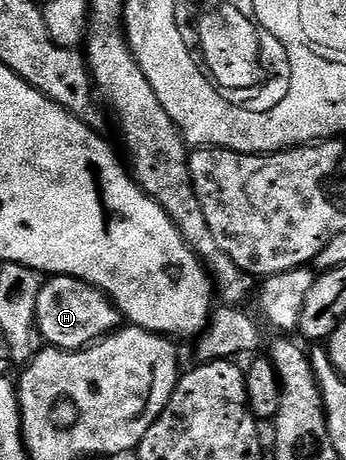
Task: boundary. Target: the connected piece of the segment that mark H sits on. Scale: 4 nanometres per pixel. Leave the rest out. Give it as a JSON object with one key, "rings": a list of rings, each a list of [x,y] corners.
{"rings":[[[50,275],[42,283],[35,302],[35,318],[42,341],[48,347],[59,348],[63,352],[88,348],[123,324],[121,311],[104,292],[74,276]]]}

